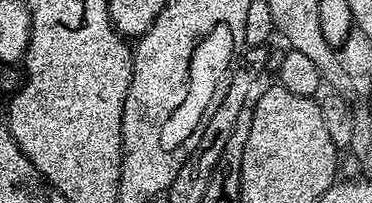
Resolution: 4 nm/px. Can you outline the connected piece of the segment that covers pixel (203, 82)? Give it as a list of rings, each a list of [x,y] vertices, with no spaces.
[[[216,25],[196,45],[195,51],[191,54],[191,68],[188,69],[187,97],[178,108],[175,108],[174,112],[171,112],[170,119],[163,124],[159,134],[159,144],[165,153],[178,153],[183,148],[181,146],[190,137],[191,140],[200,129],[217,93],[234,65],[235,44],[237,45],[237,36],[232,28],[229,25]]]

